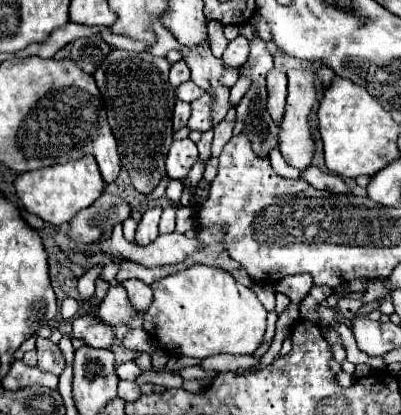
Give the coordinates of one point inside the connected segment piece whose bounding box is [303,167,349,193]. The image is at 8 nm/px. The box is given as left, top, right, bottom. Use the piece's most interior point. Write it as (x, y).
(317, 178)

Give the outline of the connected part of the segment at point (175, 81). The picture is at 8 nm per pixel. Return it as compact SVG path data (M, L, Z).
M177 61L173 67L171 67L171 85L173 87L179 87L181 83L190 80L189 67L185 61Z

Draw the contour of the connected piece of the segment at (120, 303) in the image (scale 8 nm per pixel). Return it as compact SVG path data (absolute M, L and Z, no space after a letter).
M121 285L109 289L109 293L105 295L105 299L99 305L99 317L105 323L115 325L115 327L127 325L129 319L135 317L135 311L131 309L127 293L125 293L125 289Z

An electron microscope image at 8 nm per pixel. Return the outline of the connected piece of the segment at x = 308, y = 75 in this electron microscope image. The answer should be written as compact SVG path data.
M313 63L311 69L305 69L305 71L299 71L299 69L293 69L293 71L287 71L287 77L289 77L289 93L287 93L287 105L285 105L285 115L279 123L279 149L283 153L283 159L291 165L291 167L297 167L299 171L305 171L311 161L313 161L313 153L315 153L315 143L311 139L311 133L309 133L309 111L313 107L313 103L317 101L317 91L315 91L315 85L313 85L313 77L317 75L317 69L321 67L321 63Z

